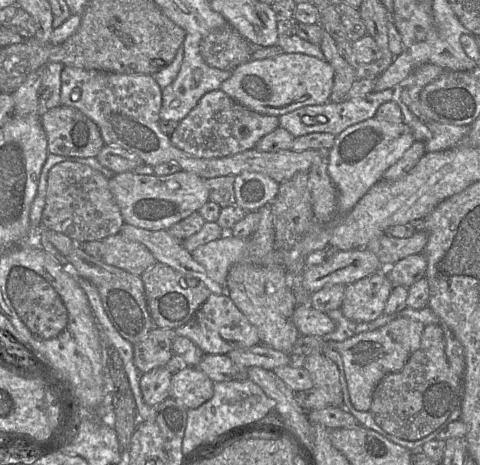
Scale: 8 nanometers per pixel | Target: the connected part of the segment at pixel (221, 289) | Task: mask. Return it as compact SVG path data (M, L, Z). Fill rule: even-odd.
M124 223L120 233L127 239L147 247L156 262L199 279L213 294L226 293L225 287L207 275L205 268L185 249L182 241L172 237L167 230L152 231Z

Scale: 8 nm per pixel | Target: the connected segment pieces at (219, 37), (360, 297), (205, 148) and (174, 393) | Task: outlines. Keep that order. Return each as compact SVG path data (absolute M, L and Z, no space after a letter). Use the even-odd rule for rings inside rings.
M230 25L208 34L200 43L200 54L208 66L230 71L252 57L250 43Z
M385 270L346 285L341 306L343 315L356 323L375 320L383 313L392 288Z
M213 90L201 97L169 136L172 144L197 158L217 158L252 149L266 134L279 126L279 116L257 113L224 93Z
M185 365L172 374L169 396L180 401L188 409L207 402L214 391L214 382L197 366Z

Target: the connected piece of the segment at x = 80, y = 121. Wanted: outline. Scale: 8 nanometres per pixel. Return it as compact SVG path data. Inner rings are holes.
M69 106L43 108L41 124L47 137L48 153L51 154L96 157L105 145L98 126Z

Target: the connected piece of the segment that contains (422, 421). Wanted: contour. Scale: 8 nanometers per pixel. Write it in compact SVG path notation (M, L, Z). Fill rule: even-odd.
M441 324L424 327L418 349L400 372L386 375L376 386L370 407L374 421L387 433L407 441L434 432L461 402L461 381L448 363Z

